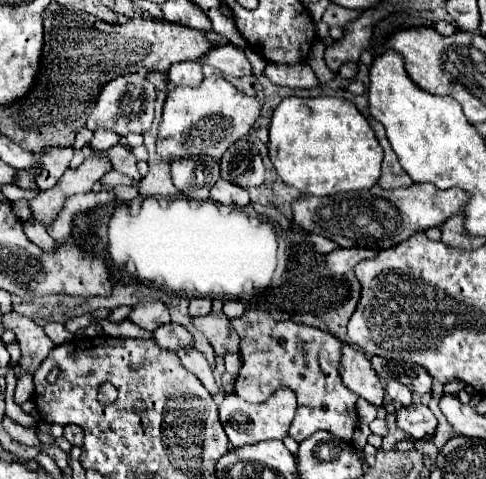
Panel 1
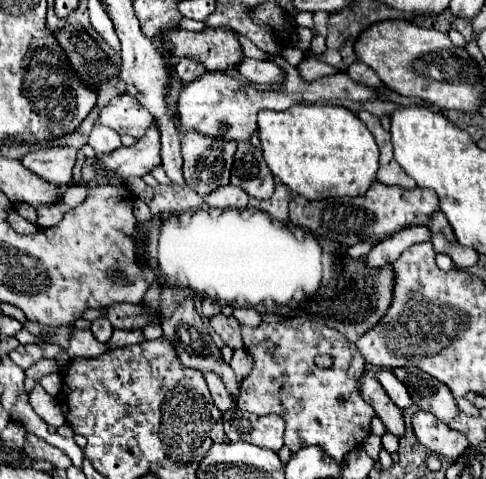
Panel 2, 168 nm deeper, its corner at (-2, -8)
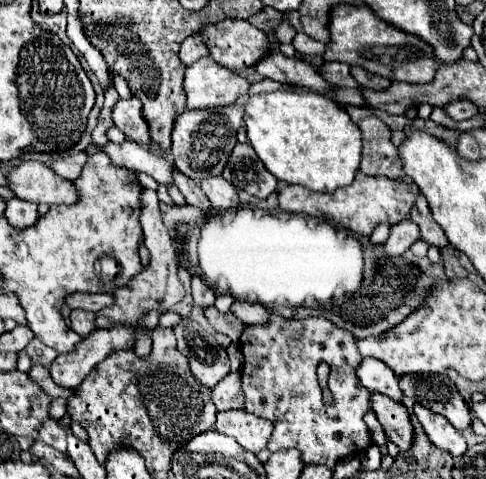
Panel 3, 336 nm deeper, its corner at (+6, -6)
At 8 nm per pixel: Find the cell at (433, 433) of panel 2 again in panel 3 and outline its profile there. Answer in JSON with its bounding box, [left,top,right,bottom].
[414,406,466,456]

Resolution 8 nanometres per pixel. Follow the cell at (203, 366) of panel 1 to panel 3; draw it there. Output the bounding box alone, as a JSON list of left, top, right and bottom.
[212,372,244,412]

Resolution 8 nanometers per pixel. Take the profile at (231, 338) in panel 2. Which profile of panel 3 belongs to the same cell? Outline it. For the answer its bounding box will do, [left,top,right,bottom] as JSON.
[204,306,244,342]

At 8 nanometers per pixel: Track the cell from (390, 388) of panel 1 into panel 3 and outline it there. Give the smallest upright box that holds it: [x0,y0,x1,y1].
[356,358,402,400]

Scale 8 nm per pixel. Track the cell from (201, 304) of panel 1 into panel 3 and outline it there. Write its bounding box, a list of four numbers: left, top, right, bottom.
[192,274,216,306]

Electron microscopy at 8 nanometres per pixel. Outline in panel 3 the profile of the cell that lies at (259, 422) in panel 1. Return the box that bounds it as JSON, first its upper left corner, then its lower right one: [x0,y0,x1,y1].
[216,410,272,454]

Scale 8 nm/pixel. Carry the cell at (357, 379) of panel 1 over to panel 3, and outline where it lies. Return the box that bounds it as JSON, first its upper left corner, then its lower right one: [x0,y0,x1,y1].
[372,394,414,452]

